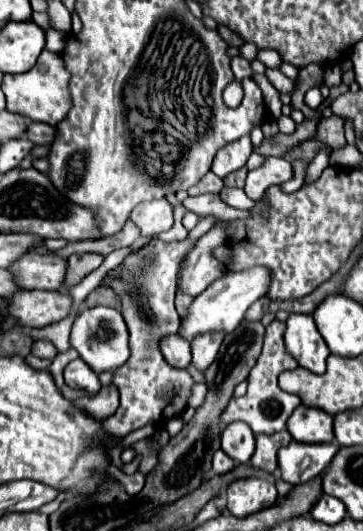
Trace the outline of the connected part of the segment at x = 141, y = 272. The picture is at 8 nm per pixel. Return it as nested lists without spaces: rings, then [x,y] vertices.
[[[215,216],[201,218],[199,224],[181,242],[163,242],[159,236],[155,236],[143,248],[129,252],[119,264],[119,278],[113,278],[109,286],[121,300],[121,314],[129,328],[131,356],[121,368],[117,368],[117,374],[113,374],[113,386],[121,394],[121,406],[113,416],[103,420],[101,430],[105,434],[127,436],[129,432],[147,424],[161,424],[177,418],[187,408],[195,380],[189,372],[179,372],[165,362],[159,350],[159,342],[169,334],[177,334],[181,324],[181,318],[175,310],[179,264],[185,254],[193,250],[199,236],[211,230],[215,220]]]

